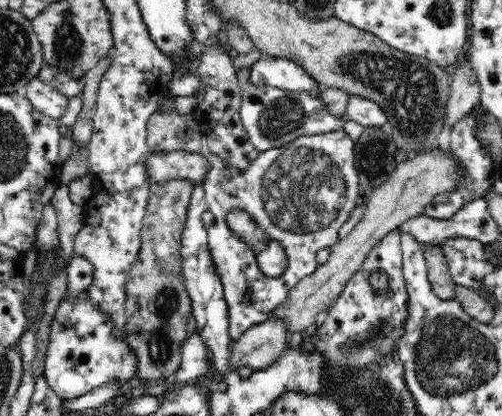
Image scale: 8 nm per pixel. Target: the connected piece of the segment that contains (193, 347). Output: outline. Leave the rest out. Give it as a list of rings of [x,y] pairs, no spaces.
[[[192,332],[191,336],[184,342],[181,354],[181,366],[166,384],[169,386],[174,382],[188,382],[199,379],[212,369],[209,347],[198,334]]]

